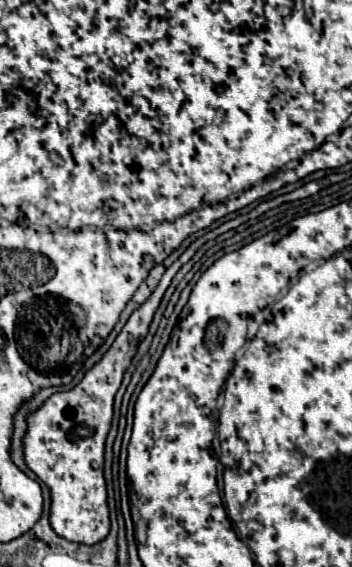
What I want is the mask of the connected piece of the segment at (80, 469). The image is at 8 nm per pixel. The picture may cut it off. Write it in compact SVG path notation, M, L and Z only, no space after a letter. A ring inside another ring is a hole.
M310 181L290 193L262 201L250 213L239 215L195 240L164 272L164 276L158 282L152 296L138 310L132 312L132 316L128 318L122 332L116 336L110 350L84 374L84 378L72 390L54 392L36 412L26 414L28 428L22 438L24 462L50 488L50 498L52 498L50 526L58 536L62 536L70 542L78 542L78 544L96 544L96 542L104 540L110 532L110 514L102 466L104 466L104 440L108 436L112 422L112 402L114 402L114 394L120 388L122 376L132 362L132 356L134 356L138 344L148 334L148 326L152 322L152 316L154 316L156 308L160 306L160 300L162 300L166 288L170 286L170 280L206 242L237 228L250 219L263 216L268 210L283 203L312 196L318 193L321 188L319 181Z

